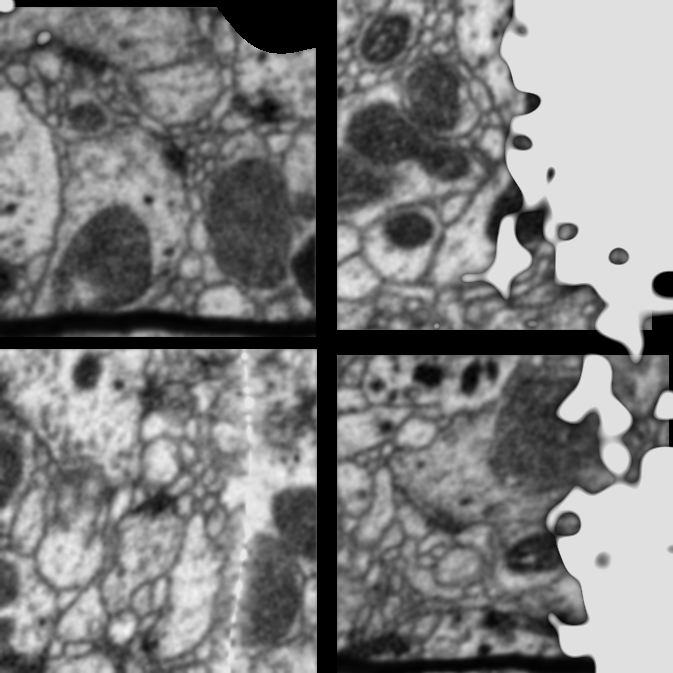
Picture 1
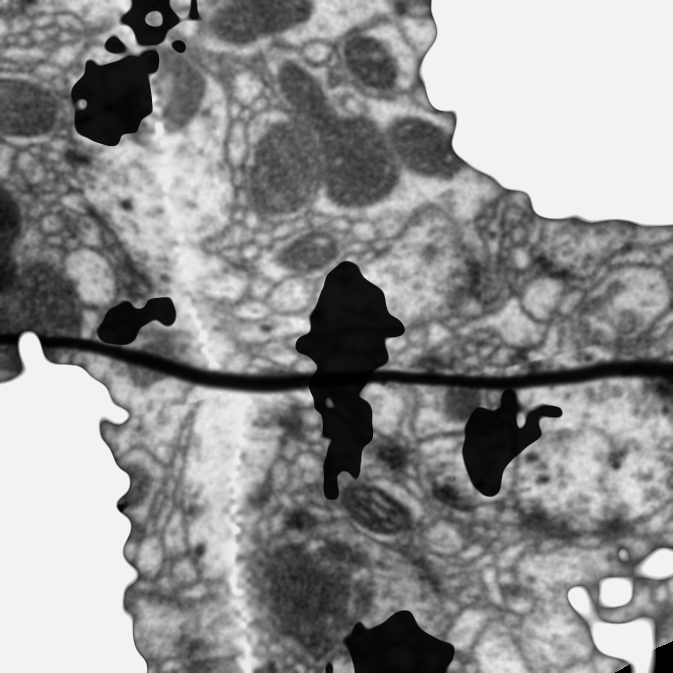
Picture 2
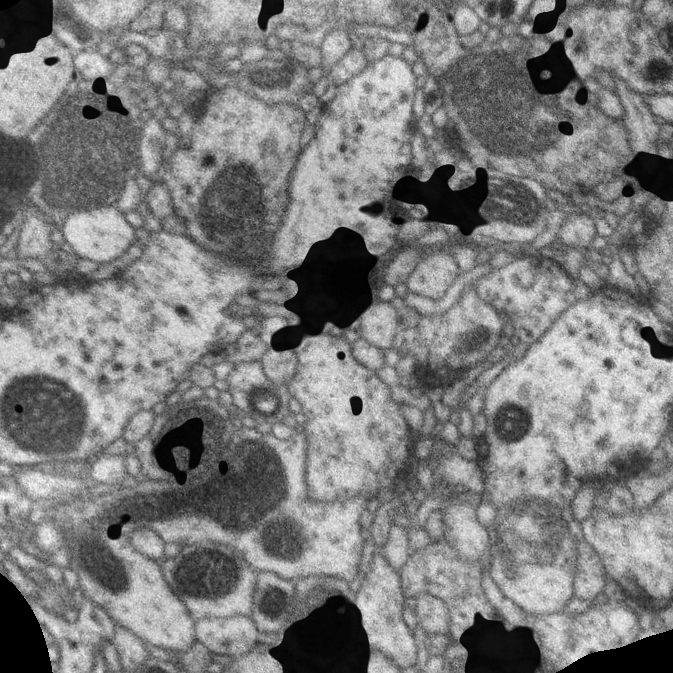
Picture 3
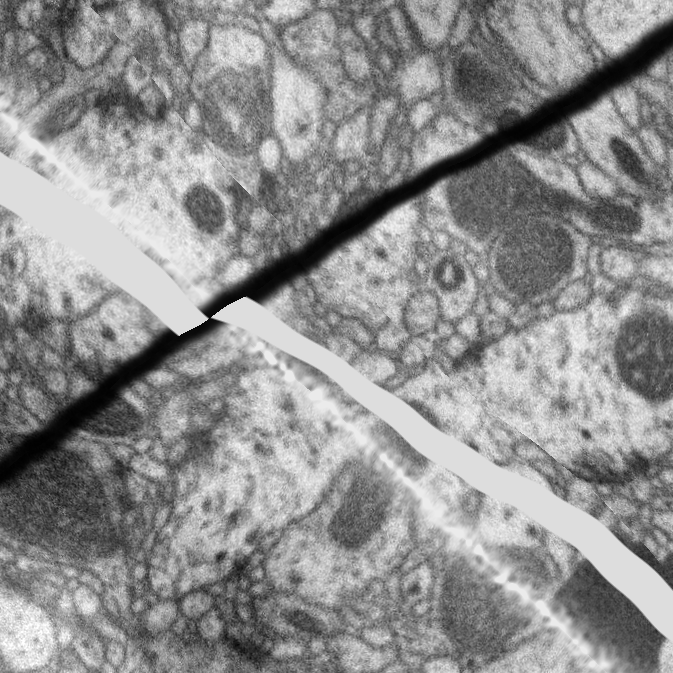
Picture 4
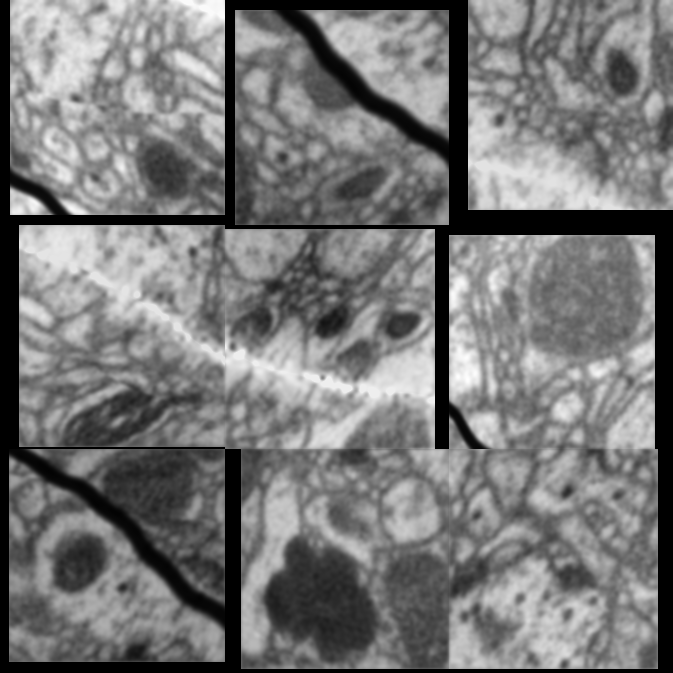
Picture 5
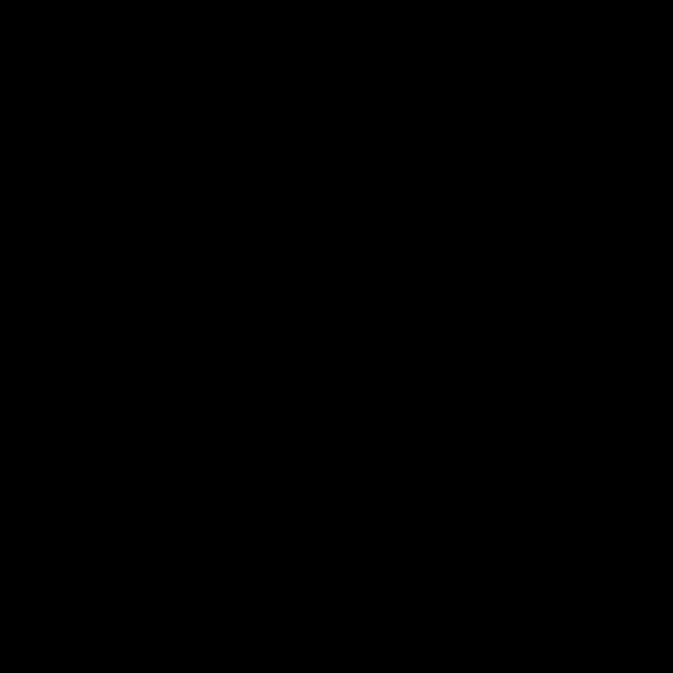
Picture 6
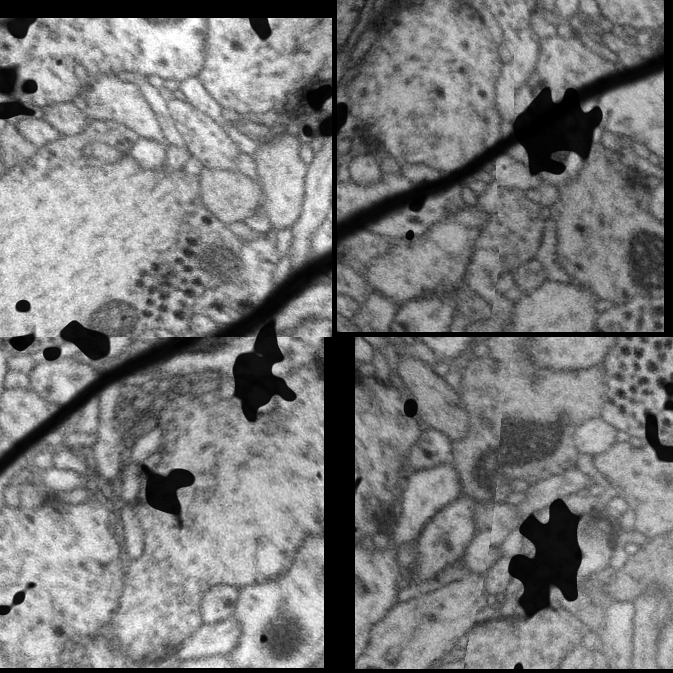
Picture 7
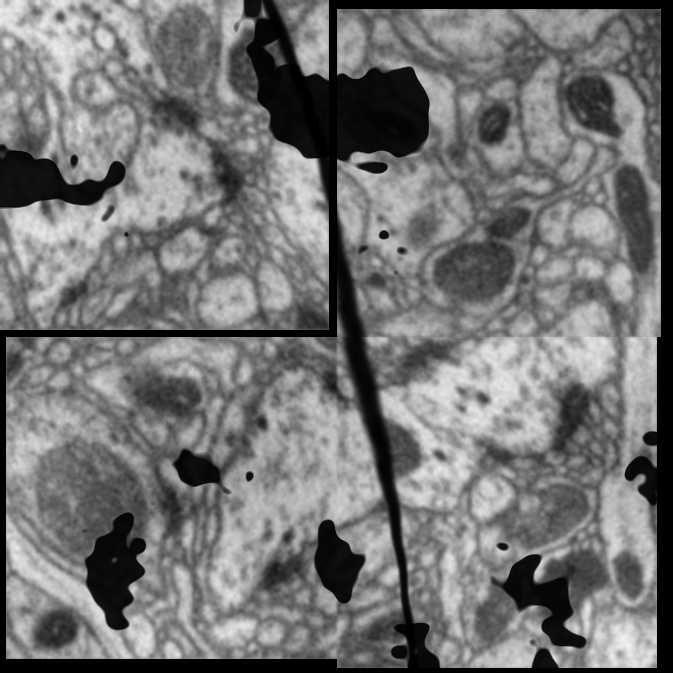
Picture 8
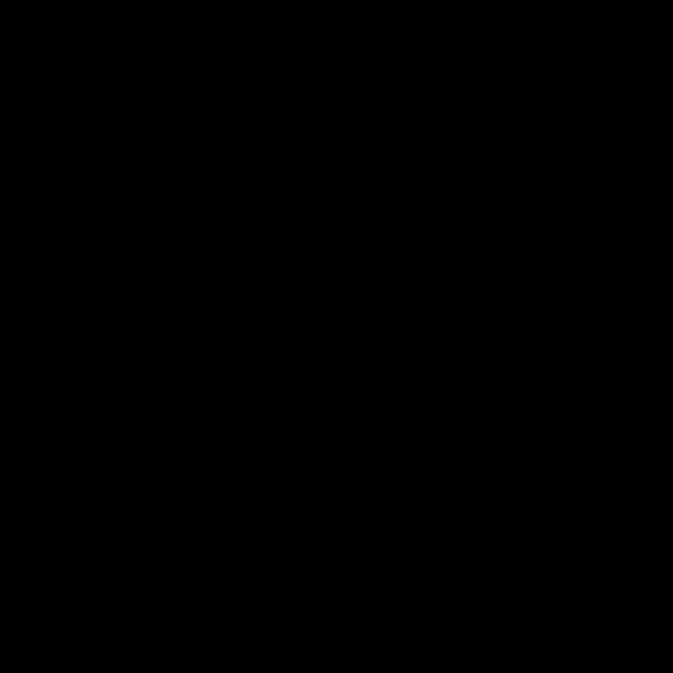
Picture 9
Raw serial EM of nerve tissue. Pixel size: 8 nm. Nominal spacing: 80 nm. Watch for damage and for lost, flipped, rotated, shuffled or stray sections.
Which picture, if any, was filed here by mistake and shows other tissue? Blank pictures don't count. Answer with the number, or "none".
7

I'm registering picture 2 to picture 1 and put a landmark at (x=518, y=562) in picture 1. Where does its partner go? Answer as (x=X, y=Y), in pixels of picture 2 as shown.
(x=393, y=513)

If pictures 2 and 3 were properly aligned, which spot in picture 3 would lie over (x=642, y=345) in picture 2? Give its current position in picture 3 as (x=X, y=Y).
(x=557, y=528)

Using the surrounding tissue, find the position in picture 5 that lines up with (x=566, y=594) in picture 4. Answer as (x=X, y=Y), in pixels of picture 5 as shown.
(x=360, y=582)

